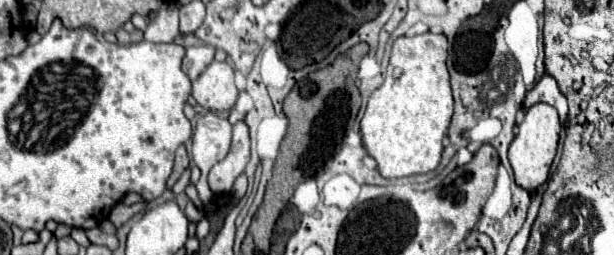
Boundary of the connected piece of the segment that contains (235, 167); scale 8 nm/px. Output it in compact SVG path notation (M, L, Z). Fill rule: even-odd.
M243 121L233 125L233 143L231 151L223 161L211 167L209 171L209 189L217 193L231 191L235 179L243 173L249 161L249 129Z

